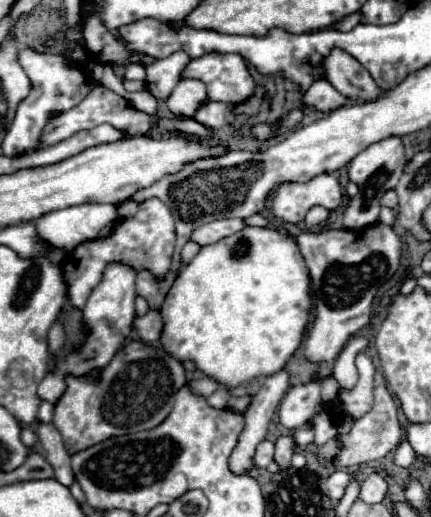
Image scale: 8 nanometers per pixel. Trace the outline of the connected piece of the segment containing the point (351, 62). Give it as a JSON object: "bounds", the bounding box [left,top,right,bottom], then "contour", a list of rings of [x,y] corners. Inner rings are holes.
{"bounds":[325,48,379,100],"contour":[[[333,48],[325,58],[325,78],[345,96],[357,100],[371,100],[379,96],[379,86],[363,64],[341,48]]]}

